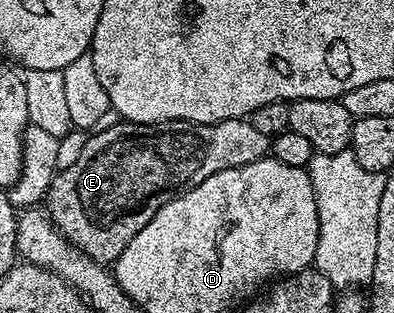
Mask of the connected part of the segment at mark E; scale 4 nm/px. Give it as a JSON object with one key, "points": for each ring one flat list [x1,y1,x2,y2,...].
{"points":[[250,118,226,119,216,123,190,123,189,121,177,121,176,119,170,119,164,123,115,121,112,127,107,127,104,131,101,130,96,130,94,134,88,137,83,150,81,150,81,155,73,165,69,165,68,168,63,170,57,170,52,183,48,187,45,210,51,216,56,231,61,232,74,247,81,249,81,253,85,253,93,261,104,265,114,264,115,260,121,257,121,253,125,253,125,245,129,245,129,241,133,241,133,237,137,237,137,233,141,233,141,229,145,229,145,225,149,225,149,221,153,221,157,209,164,207,170,199,182,195,188,187,201,185,201,181,205,181,205,177,213,177,213,173,221,173,221,169,237,169,241,165,253,165,253,161,268,158,272,140,272,136,260,133,258,129,253,129]]}

